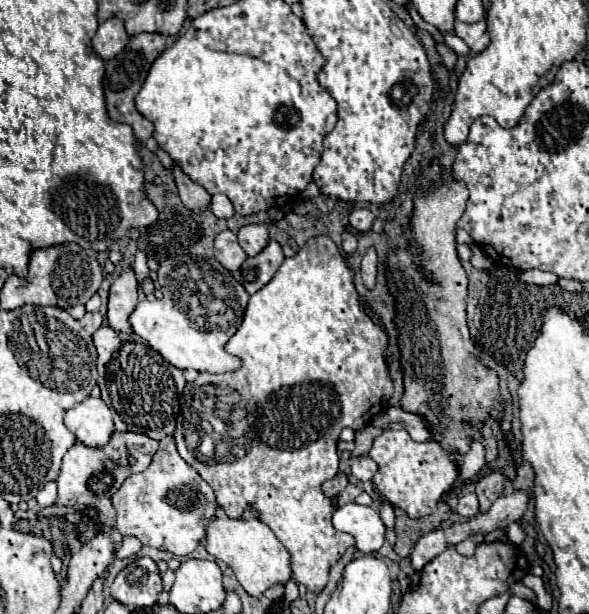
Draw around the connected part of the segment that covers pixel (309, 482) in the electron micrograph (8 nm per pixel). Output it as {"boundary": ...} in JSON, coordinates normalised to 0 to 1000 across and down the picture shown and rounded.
{"boundary":[[[542,383],[531,393],[525,389],[497,419],[487,419],[480,425],[480,432],[474,435],[470,448],[450,464],[443,467],[433,480],[423,484],[423,497],[416,503],[416,516],[409,533],[402,536],[402,542],[389,552],[385,559],[385,572],[399,575],[409,588],[413,598],[396,604],[396,607],[379,607],[379,611],[358,611],[358,607],[341,607],[328,624],[314,627],[311,637],[311,650],[307,650],[307,676],[311,682],[301,686],[301,699],[297,699],[297,715],[301,715],[301,731],[304,741],[334,764],[334,770],[365,796],[365,809],[372,826],[389,839],[389,842],[406,842],[416,829],[433,829],[443,839],[443,849],[457,855],[457,862],[470,871],[470,878],[491,894],[491,901],[497,904],[497,943],[504,950],[514,950],[525,963],[531,966],[545,966],[555,953],[559,943],[559,927],[582,907],[582,901],[603,888],[603,878],[589,868],[576,868],[569,865],[569,858],[562,855],[562,829],[565,829],[565,816],[555,813],[545,800],[545,787],[555,780],[565,780],[572,774],[572,757],[576,757],[576,744],[572,744],[572,715],[582,695],[596,695],[599,702],[613,699],[616,692],[630,689],[633,676],[640,676],[643,669],[657,666],[657,653],[667,643],[667,621],[660,614],[660,601],[654,591],[654,568],[657,568],[657,546],[654,539],[637,529],[630,523],[630,516],[613,503],[610,497],[610,484],[599,464],[603,454],[603,441],[593,435],[593,428],[586,425],[586,419],[579,415],[579,409],[572,406],[572,399],[562,393],[562,386],[555,383]]]}

